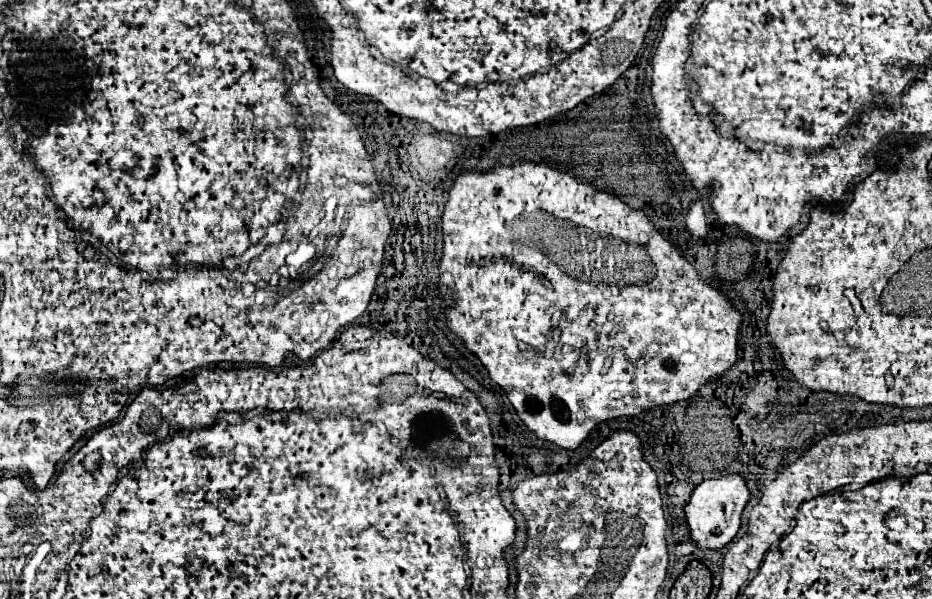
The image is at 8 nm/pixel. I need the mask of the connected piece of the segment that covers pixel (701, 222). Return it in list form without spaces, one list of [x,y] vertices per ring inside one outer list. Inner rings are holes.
[[[694,201],[694,203],[690,205],[690,213],[688,213],[688,231],[690,231],[694,237],[704,237],[706,231],[708,231],[702,201]]]

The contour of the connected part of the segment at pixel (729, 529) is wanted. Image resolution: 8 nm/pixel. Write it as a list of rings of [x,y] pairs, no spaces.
[[[722,475],[714,481],[702,481],[684,507],[692,543],[696,543],[702,549],[722,549],[724,545],[728,545],[740,529],[740,517],[748,497],[748,487],[740,475]]]

